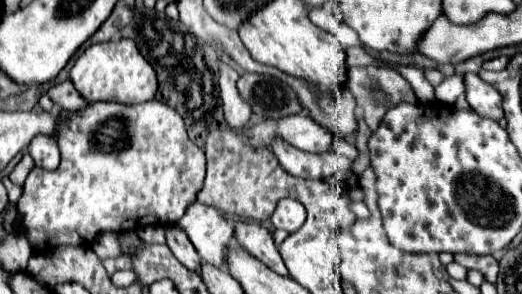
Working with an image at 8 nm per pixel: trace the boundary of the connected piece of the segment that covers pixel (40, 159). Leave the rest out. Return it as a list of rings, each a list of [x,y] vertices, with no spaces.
[[[38,135],[36,139],[32,139],[32,143],[28,145],[28,153],[32,155],[36,167],[54,171],[60,163],[60,151],[56,145],[56,139],[48,137],[48,135]]]

